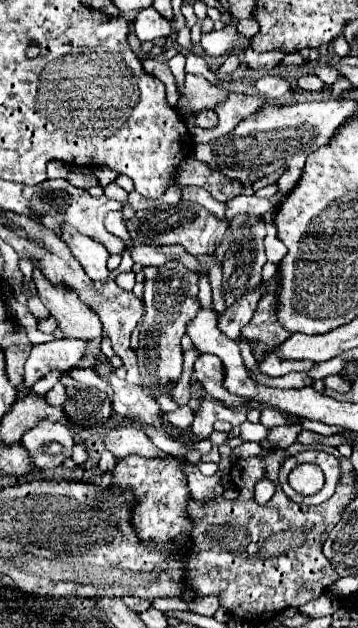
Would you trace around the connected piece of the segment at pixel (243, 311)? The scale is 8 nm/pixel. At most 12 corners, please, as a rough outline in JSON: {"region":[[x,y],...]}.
{"region":[[262,289],[236,299],[222,315],[218,329],[230,339],[250,323]]}

